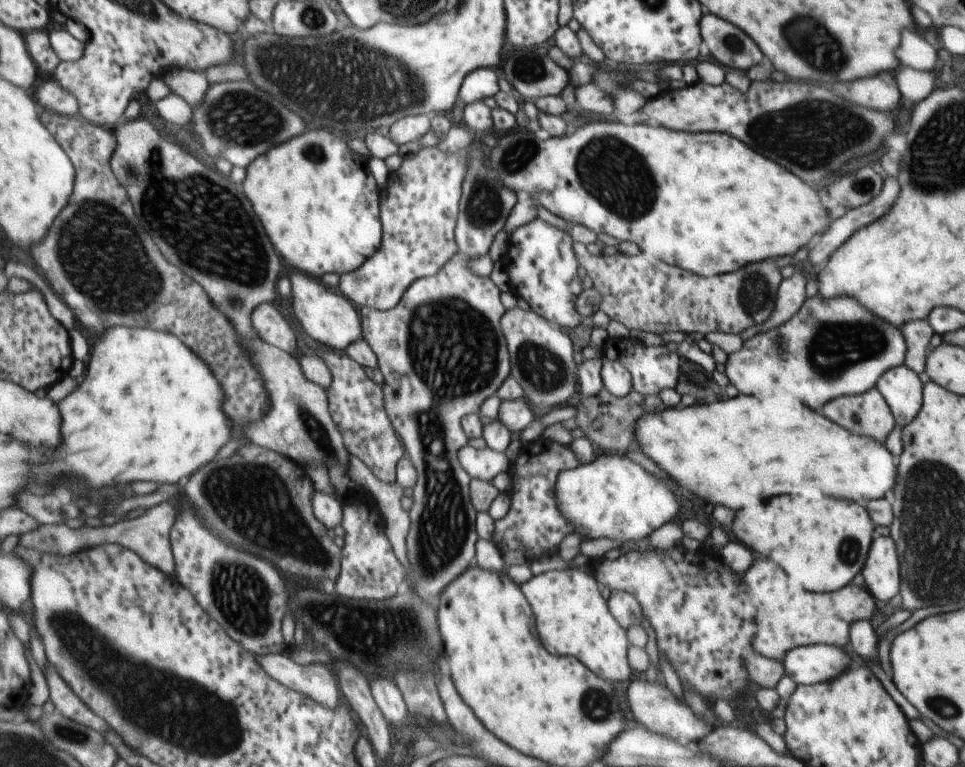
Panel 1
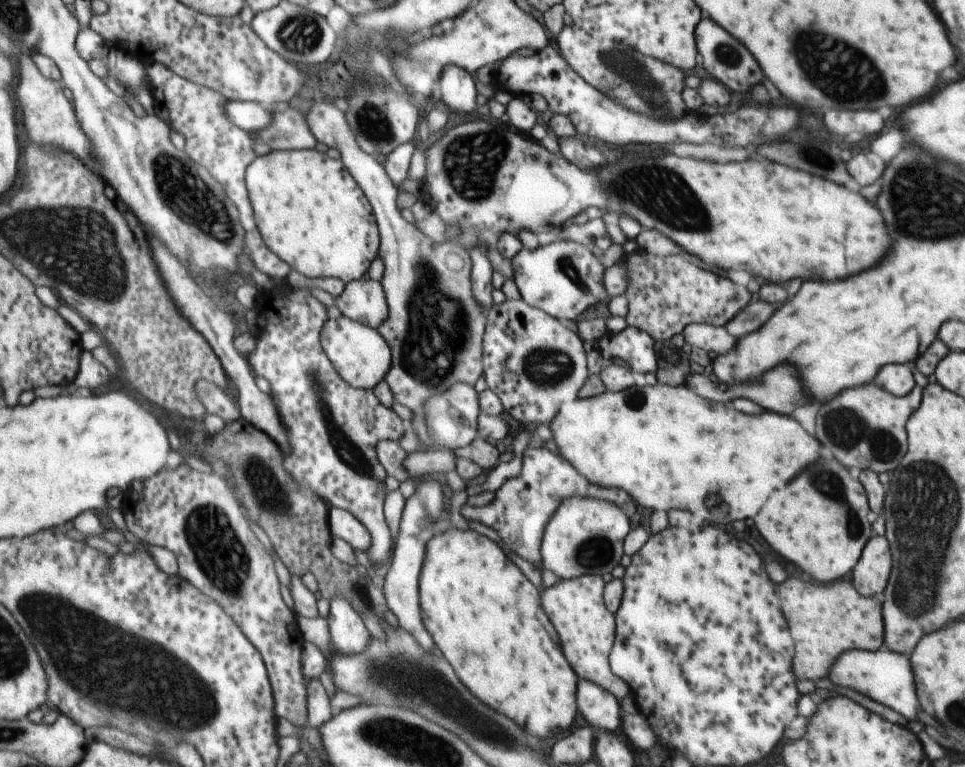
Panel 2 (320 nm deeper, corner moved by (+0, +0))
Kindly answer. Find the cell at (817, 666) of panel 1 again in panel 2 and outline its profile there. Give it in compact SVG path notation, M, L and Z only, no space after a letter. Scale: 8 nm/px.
M853 649L842 652L838 656L827 678L831 680L832 687L853 688L863 696L901 714L907 722L912 722L915 729L919 729L919 722L915 720L917 710L919 710L919 704L917 704L919 696L916 692L914 673L909 666L911 666L909 658L905 658L899 653L885 650L879 652L878 649L871 652Z

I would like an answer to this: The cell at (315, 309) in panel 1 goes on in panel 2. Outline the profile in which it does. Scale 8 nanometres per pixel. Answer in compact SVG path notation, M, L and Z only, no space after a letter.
M349 317L329 319L322 330L322 344L338 373L347 384L358 389L373 390L386 380L394 363L390 344L383 338L382 333Z

